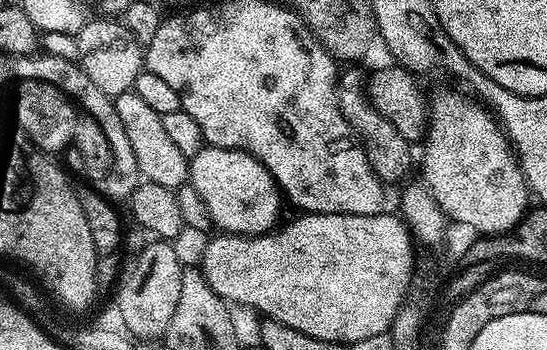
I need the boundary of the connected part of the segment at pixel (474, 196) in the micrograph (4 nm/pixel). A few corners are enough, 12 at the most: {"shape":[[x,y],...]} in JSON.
{"shape":[[430,95],[421,182],[450,221],[506,234],[529,209],[498,117]]}

